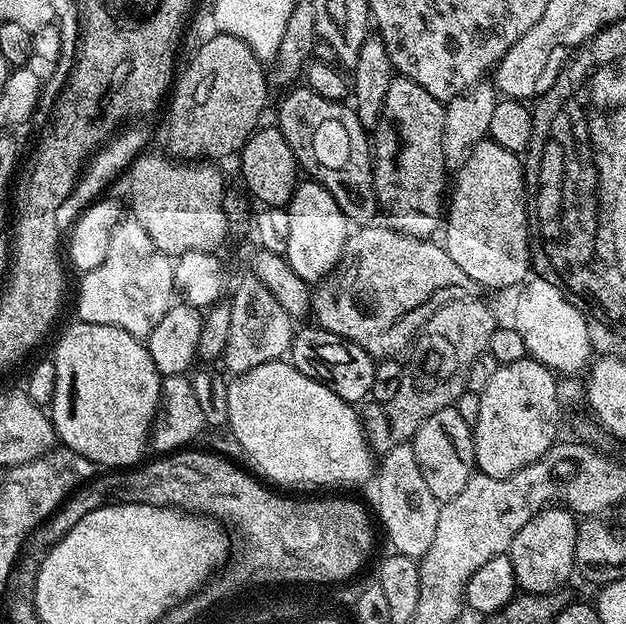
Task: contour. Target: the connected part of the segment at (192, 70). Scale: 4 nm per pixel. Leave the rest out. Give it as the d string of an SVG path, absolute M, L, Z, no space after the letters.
M213 35L193 54L192 61L188 64L188 81L185 84L177 83L170 92L172 105L168 108L168 128L172 133L168 136L168 144L173 149L170 150L178 156L192 154L194 156L191 157L196 158L199 157L196 155L202 154L204 156L201 157L212 160L230 155L233 157L256 131L261 123L260 115L268 104L268 80L264 77L265 65L256 56L254 50L236 37Z

